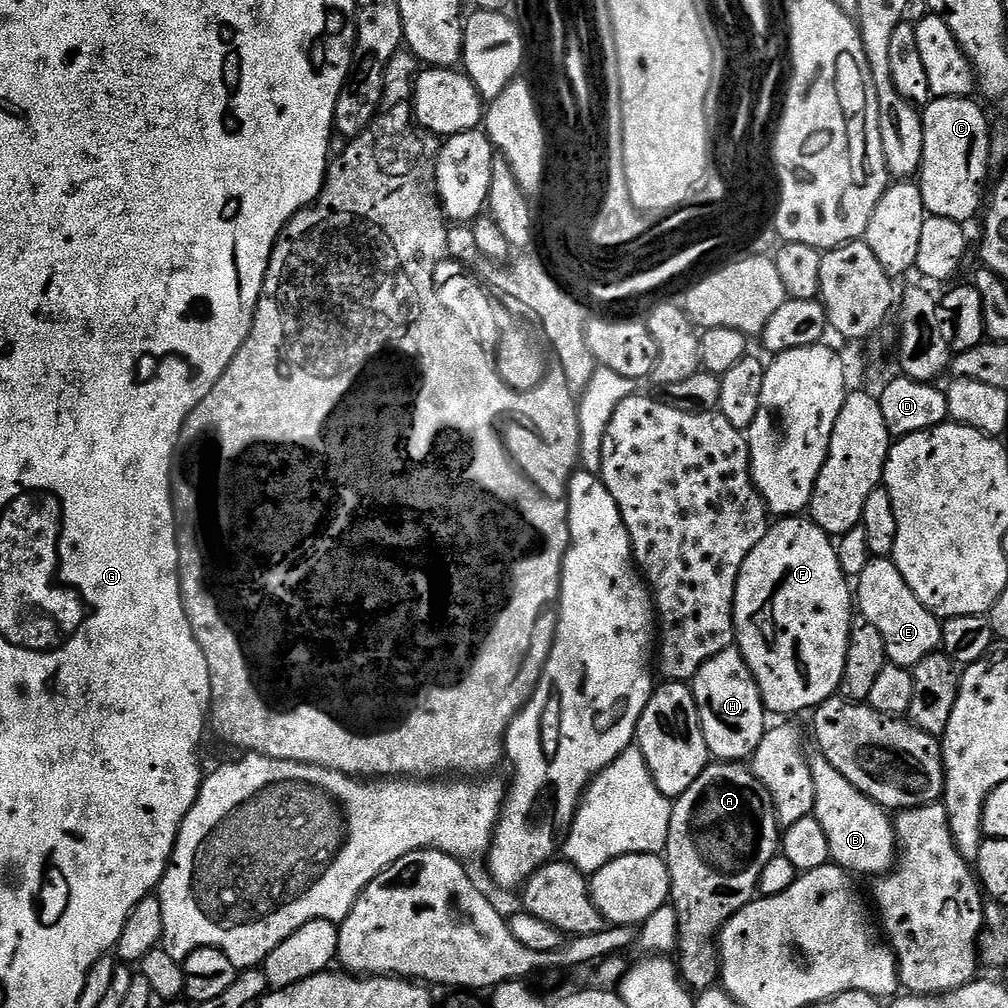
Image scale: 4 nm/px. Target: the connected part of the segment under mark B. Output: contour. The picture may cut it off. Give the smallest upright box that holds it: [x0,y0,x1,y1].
[808,754,898,878]

